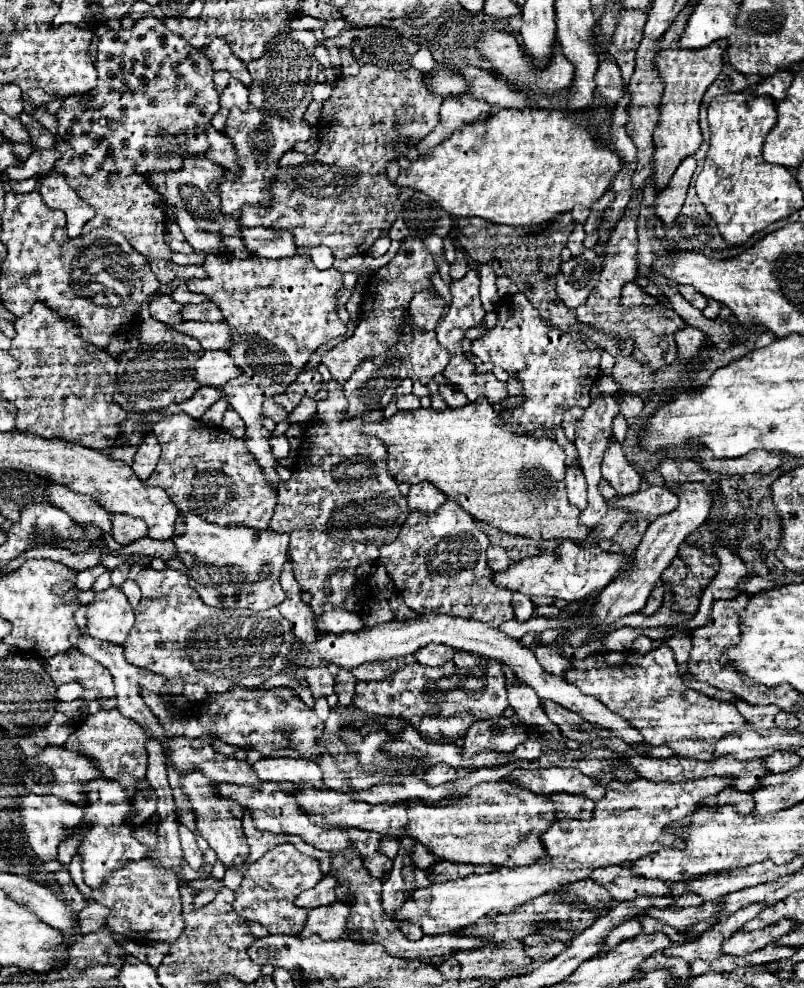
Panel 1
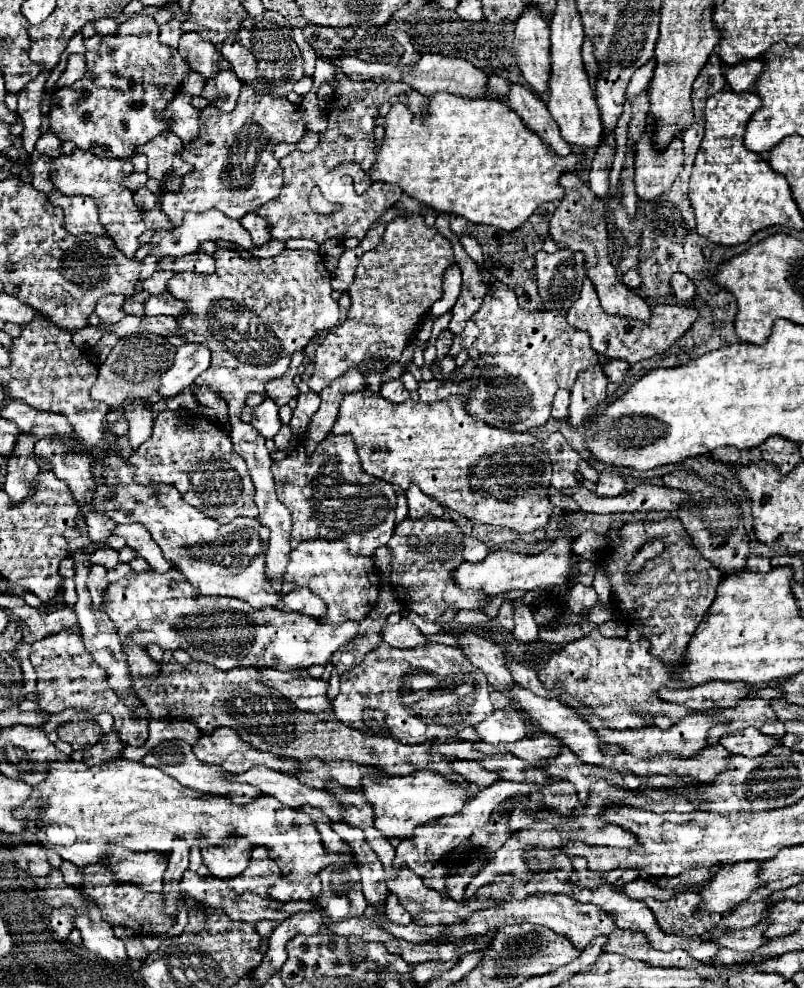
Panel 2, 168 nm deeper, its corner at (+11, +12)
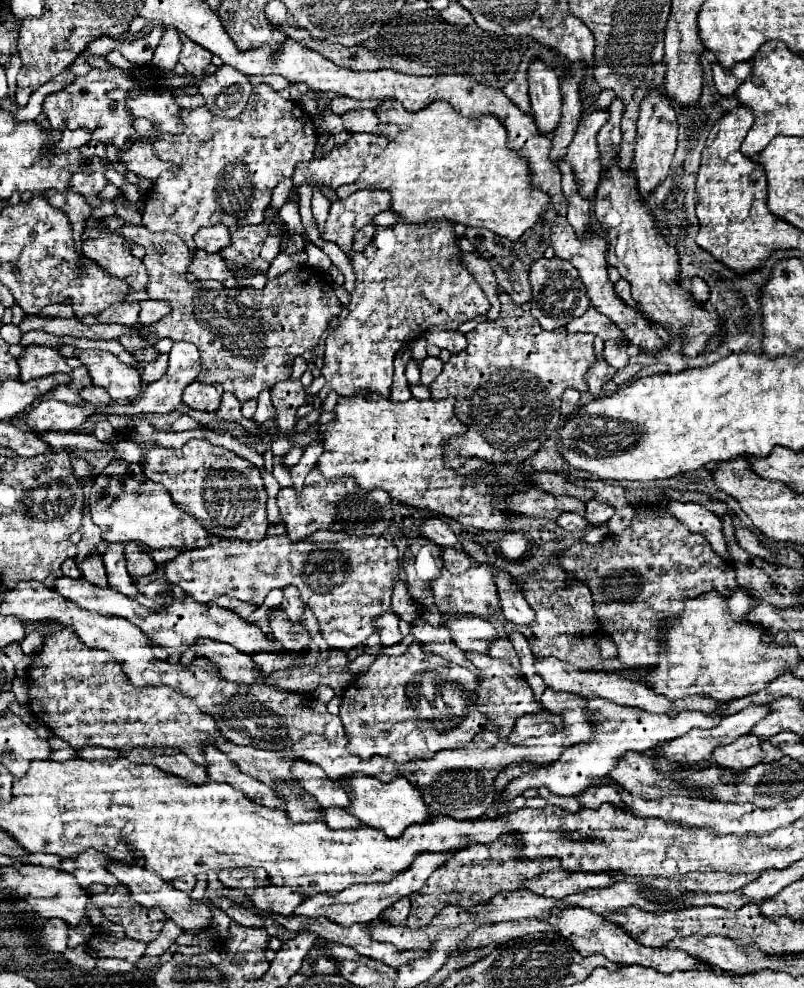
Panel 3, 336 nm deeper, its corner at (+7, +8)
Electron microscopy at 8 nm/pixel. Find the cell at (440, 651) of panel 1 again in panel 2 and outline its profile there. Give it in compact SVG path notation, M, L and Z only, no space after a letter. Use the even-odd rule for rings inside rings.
M405 617L397 625L387 625L383 629L383 641L389 643L391 647L401 647L401 649L429 643L427 637L413 623L409 623Z

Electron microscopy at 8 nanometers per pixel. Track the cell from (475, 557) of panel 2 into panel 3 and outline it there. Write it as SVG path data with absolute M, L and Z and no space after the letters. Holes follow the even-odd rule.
M447 547L443 549L442 559L444 567L453 575L464 573L471 566L471 557L463 550Z

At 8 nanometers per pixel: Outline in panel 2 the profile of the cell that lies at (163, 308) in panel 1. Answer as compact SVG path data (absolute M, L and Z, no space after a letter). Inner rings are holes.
M143 291L143 293L139 293L139 295L133 295L133 297L127 297L125 303L123 303L123 311L125 311L125 313L131 313L131 315L141 315L141 313L143 313L141 307L145 305L145 303L143 303L145 299L149 299L149 293L147 293L147 291Z

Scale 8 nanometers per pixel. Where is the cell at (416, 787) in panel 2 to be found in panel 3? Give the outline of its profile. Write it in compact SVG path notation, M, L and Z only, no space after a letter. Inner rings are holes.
M351 773L345 777L345 791L349 791L347 813L355 815L363 825L383 831L387 837L397 839L401 833L413 825L429 819L429 809L421 797L421 791L415 789L405 777L397 777L389 783L383 783L365 773Z

